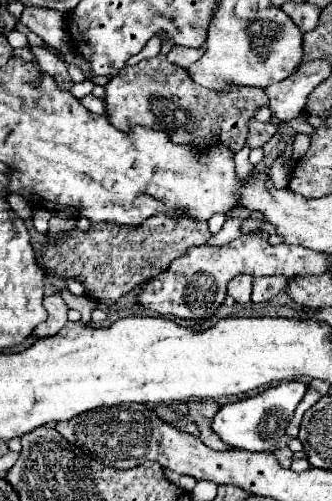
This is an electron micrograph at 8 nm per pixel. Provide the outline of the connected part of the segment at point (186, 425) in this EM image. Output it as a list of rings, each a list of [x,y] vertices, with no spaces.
[[[183,401],[183,403],[171,403],[171,405],[159,405],[155,413],[185,431],[195,431],[203,443],[207,443],[211,449],[225,451],[229,445],[225,445],[217,433],[211,429],[211,421],[217,413],[219,405],[215,401]]]

